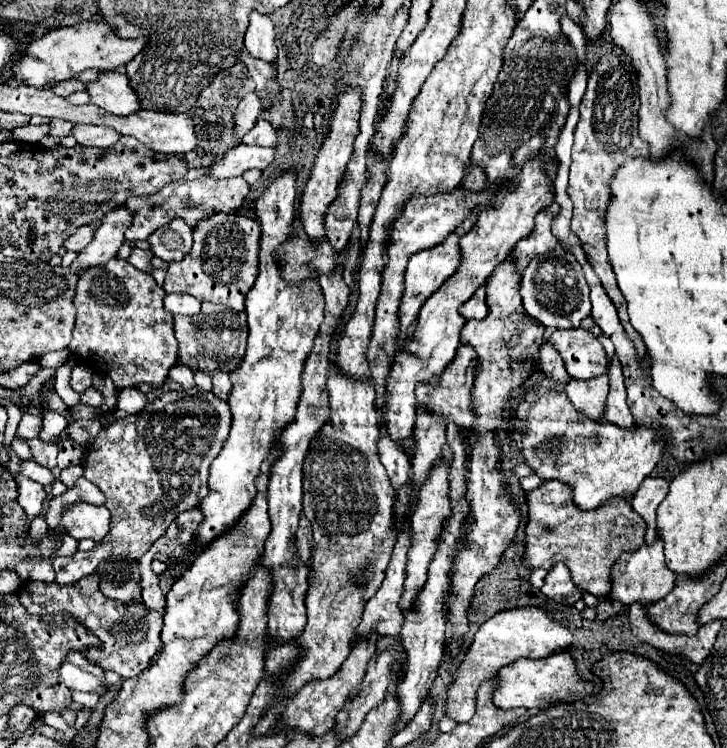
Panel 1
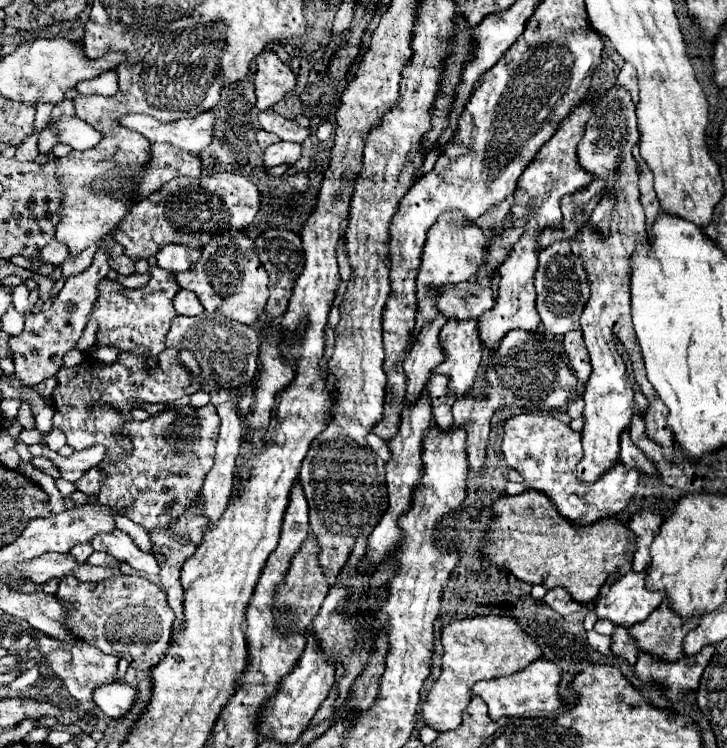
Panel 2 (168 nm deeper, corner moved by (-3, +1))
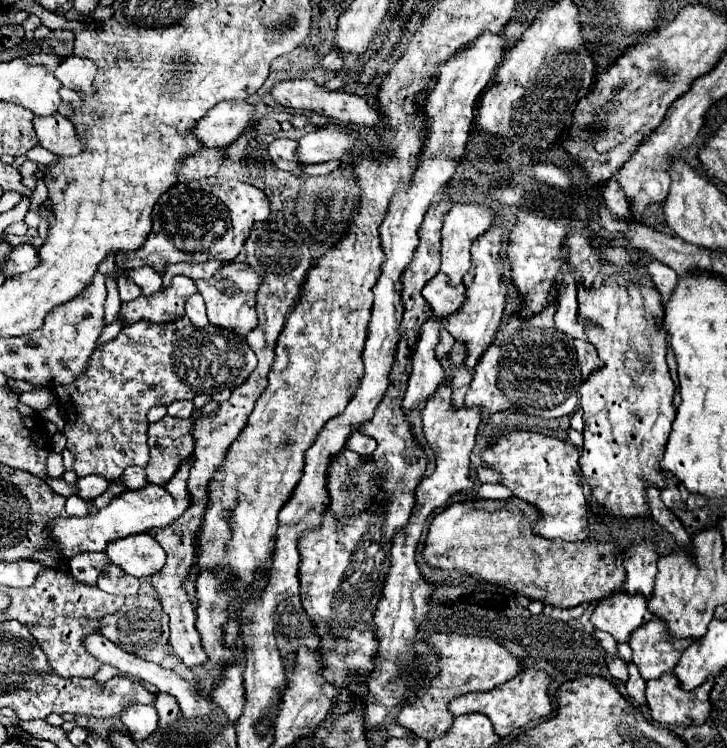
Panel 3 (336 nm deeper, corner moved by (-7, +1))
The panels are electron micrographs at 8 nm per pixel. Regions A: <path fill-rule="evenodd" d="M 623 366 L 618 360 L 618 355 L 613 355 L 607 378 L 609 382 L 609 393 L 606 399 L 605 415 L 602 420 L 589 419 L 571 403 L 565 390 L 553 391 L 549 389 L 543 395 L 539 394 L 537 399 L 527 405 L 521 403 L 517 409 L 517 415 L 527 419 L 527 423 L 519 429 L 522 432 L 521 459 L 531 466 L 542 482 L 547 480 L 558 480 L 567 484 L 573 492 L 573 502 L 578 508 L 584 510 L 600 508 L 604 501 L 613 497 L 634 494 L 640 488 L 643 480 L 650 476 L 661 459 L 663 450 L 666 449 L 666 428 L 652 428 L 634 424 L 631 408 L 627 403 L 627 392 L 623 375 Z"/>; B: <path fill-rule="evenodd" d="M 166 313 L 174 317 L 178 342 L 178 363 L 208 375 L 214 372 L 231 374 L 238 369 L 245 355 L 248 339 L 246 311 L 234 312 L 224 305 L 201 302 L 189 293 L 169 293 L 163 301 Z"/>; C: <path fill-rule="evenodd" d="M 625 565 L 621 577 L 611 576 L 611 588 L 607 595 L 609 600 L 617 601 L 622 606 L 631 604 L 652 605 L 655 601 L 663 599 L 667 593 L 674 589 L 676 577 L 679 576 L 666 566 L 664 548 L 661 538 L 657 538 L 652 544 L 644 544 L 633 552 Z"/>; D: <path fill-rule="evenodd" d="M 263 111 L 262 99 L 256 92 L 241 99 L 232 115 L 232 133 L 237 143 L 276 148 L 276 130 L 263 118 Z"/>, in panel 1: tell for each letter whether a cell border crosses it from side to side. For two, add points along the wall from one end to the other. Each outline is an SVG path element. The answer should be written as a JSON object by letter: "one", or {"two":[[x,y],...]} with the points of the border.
{"A":{"two":[[602,419],[620,426],[631,426],[634,424]]},"B":{"two":[[202,302],[196,314],[192,316],[177,315],[174,318]]},"C":"one","D":{"two":[[262,117],[260,116],[255,121],[254,125],[241,139],[242,141]]}}

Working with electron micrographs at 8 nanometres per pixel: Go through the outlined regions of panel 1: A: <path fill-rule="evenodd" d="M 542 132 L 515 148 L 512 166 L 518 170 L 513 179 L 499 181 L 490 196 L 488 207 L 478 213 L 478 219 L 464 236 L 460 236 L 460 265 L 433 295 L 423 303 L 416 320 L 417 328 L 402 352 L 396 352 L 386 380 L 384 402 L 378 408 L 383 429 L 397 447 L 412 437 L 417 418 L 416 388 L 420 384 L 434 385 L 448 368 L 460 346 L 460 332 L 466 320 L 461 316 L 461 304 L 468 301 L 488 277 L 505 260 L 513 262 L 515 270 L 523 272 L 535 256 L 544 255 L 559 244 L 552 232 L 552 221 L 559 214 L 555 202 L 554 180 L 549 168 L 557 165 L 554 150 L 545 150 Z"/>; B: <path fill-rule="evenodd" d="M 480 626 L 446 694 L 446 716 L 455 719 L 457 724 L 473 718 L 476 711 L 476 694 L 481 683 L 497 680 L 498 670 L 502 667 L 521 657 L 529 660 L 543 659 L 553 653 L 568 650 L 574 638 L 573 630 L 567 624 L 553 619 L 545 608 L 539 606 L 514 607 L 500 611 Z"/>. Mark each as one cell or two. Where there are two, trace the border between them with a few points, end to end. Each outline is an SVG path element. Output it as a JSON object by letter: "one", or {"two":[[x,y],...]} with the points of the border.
{"A":{"two":[[554,202],[548,204],[533,219],[532,231],[514,245],[509,253],[509,258]]},"B":"one"}

